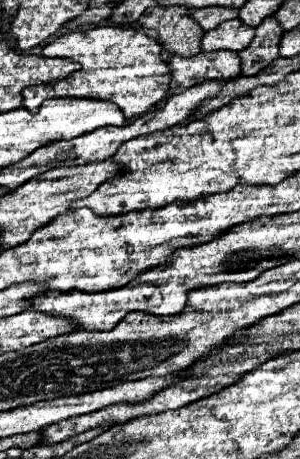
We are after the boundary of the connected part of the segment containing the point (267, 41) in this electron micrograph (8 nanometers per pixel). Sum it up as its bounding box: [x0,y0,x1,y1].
[238,16,284,76]

